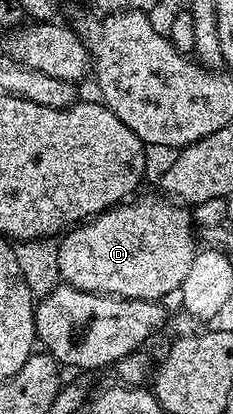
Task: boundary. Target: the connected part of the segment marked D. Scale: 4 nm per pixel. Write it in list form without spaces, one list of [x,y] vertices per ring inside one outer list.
[[[165,195],[141,196],[72,226],[60,238],[58,275],[64,284],[144,301],[161,301],[168,293],[180,290],[191,259],[199,252],[199,245],[193,242],[192,212]]]

